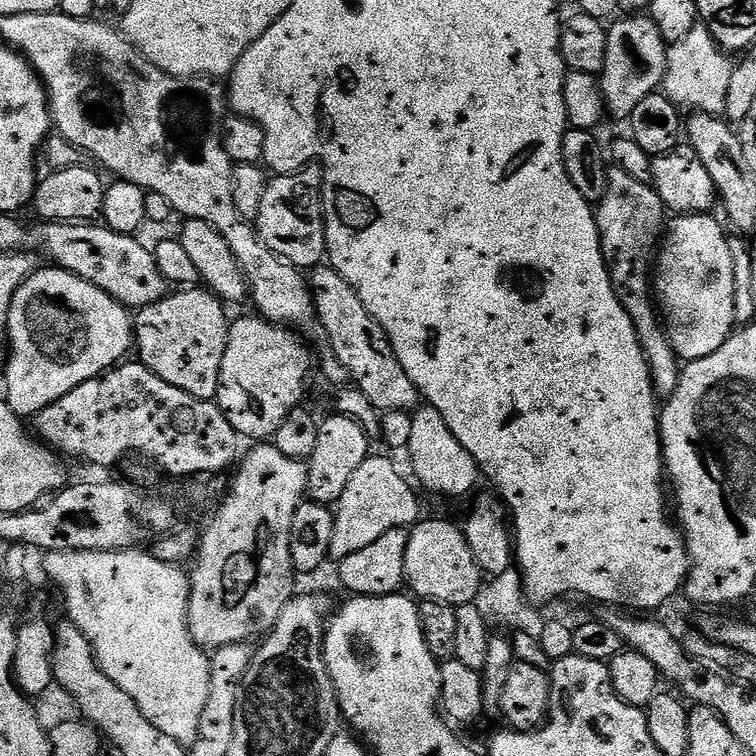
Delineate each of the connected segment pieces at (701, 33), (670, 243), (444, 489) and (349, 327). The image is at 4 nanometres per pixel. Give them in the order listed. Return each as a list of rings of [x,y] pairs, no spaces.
[[[698,22],[686,38],[678,38],[668,44],[668,65],[662,91],[673,104],[705,116],[720,116],[726,106],[726,94],[734,60],[710,34],[710,30]]]
[[[712,214],[677,215],[658,249],[654,300],[672,349],[684,362],[714,354],[714,350],[732,335],[736,324],[734,258],[730,258],[725,225],[720,225],[714,217]]]
[[[420,406],[411,413],[410,442],[406,449],[408,460],[412,463],[411,475],[416,475],[415,483],[421,489],[429,488],[432,492],[441,492],[444,496],[464,496],[476,483],[481,483],[480,467],[474,462],[470,450],[450,434],[450,426],[438,414],[438,410]]]
[[[325,262],[311,269],[310,287],[323,339],[328,339],[327,347],[348,371],[349,381],[360,388],[362,394],[366,394],[366,398],[370,398],[372,405],[379,408],[381,413],[415,409],[422,400],[420,391],[414,382],[410,382],[410,374],[402,370],[402,362],[398,362],[398,354],[394,354],[390,338],[382,326],[378,326],[370,310],[362,306],[362,298],[358,298],[354,286],[350,286],[350,282],[346,282],[338,270]]]

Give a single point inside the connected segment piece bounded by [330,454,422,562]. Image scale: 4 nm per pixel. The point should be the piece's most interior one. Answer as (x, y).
(378, 498)

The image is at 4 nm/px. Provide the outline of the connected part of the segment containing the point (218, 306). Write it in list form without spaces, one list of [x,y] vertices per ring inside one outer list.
[[[188,286],[183,290],[173,291],[158,302],[139,309],[134,316],[134,348],[140,356],[139,363],[145,364],[162,382],[170,382],[170,386],[178,386],[178,390],[186,390],[186,394],[194,394],[199,400],[216,400],[216,391],[220,385],[222,370],[222,354],[226,354],[228,341],[228,325],[230,316],[224,313],[225,305],[219,296],[203,286]]]

